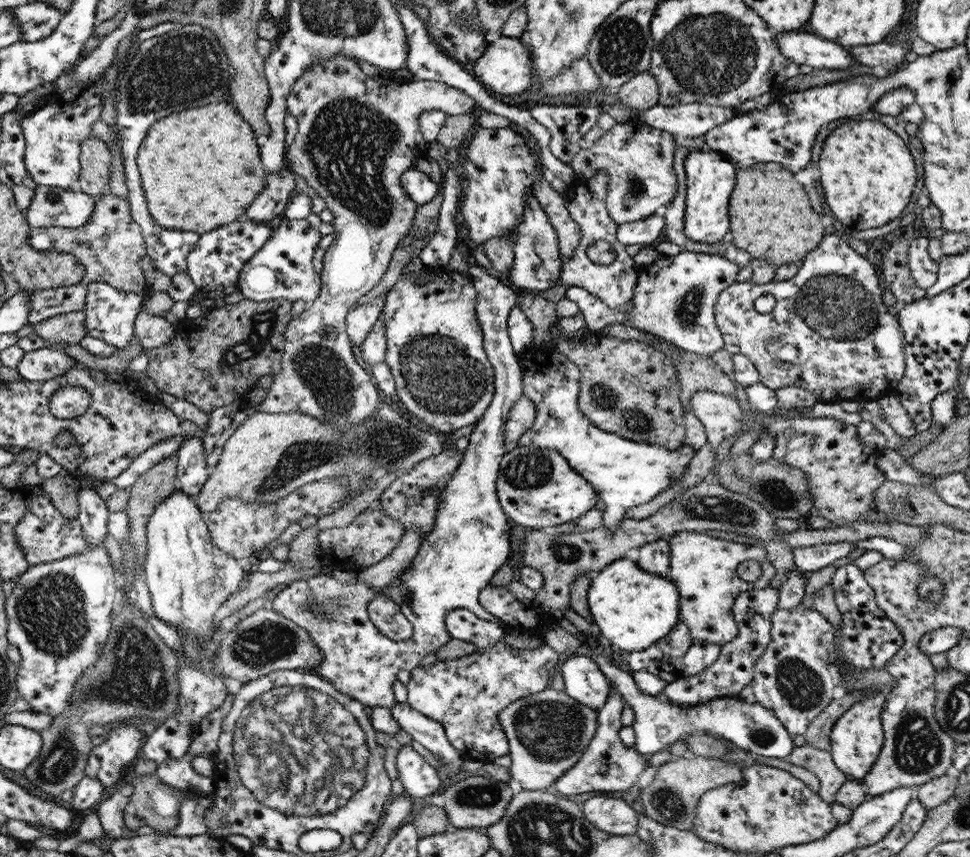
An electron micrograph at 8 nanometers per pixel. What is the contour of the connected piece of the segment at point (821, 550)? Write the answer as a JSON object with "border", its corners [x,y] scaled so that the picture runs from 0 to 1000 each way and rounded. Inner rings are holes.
{"border":[[[862,632],[860,635],[843,635],[841,637],[827,637],[827,639],[818,639],[820,660],[830,671],[835,671],[845,663],[852,663],[860,658],[861,653],[874,649],[878,639],[874,634]]]}

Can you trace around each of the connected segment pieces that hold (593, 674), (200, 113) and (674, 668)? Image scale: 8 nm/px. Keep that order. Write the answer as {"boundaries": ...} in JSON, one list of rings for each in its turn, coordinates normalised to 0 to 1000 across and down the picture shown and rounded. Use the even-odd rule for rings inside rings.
{"boundaries":[[[[607,762],[594,763],[581,768],[574,782],[581,791],[581,806],[596,819],[619,828],[627,814],[629,793],[616,778],[614,769]]],[[[216,120],[210,126],[179,132],[162,140],[151,155],[140,183],[140,191],[146,205],[146,219],[151,224],[153,245],[157,254],[169,266],[200,271],[205,275],[245,258],[270,222],[273,222],[274,203],[270,198],[268,176],[266,168],[262,166],[260,149],[243,133],[239,121]]],[[[701,721],[689,742],[666,758],[651,761],[647,777],[652,784],[666,783],[690,797],[695,796],[706,789],[704,770],[712,751],[711,733]]]]}

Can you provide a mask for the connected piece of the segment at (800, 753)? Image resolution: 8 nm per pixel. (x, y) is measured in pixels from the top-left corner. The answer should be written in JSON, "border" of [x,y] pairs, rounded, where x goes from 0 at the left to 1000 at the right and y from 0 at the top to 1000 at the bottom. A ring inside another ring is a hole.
{"border":[[[831,868],[827,872],[820,872],[816,880],[810,884],[813,893],[827,894],[843,907],[845,910],[844,929],[849,936],[860,937],[864,922],[877,910],[862,895],[855,876],[842,875]]]}

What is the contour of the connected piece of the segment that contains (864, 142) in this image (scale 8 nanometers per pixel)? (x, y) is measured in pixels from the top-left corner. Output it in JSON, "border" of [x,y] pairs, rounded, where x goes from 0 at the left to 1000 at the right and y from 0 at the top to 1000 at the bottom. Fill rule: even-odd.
{"border":[[[880,138],[858,153],[847,170],[847,180],[843,187],[845,194],[845,215],[852,224],[852,236],[858,250],[878,268],[895,268],[905,266],[930,250],[936,240],[942,217],[946,212],[946,198],[942,184],[930,161],[915,147],[901,138]]]}

